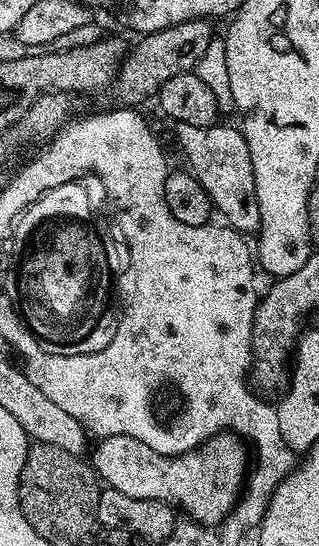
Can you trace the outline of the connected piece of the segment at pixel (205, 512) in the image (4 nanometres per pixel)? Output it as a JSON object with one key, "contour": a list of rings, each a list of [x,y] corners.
{"contour":[[[107,436],[96,444],[91,465],[102,483],[135,500],[163,501],[173,508],[181,505],[184,513],[202,526],[220,527],[223,519],[238,505],[241,485],[247,482],[247,466],[246,470],[244,466],[247,446],[240,437],[218,438],[199,455],[174,459],[160,455],[155,448],[131,436]]]}

